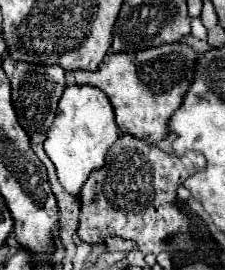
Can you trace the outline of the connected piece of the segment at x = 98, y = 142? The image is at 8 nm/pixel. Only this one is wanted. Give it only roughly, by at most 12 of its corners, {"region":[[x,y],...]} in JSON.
{"region":[[68,85],[44,149],[78,197],[118,137],[100,89]]}

